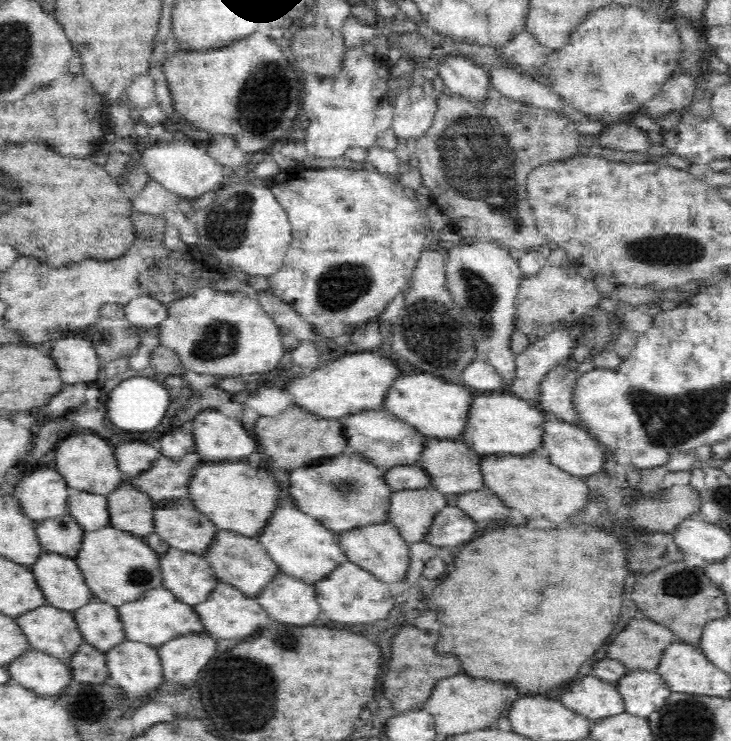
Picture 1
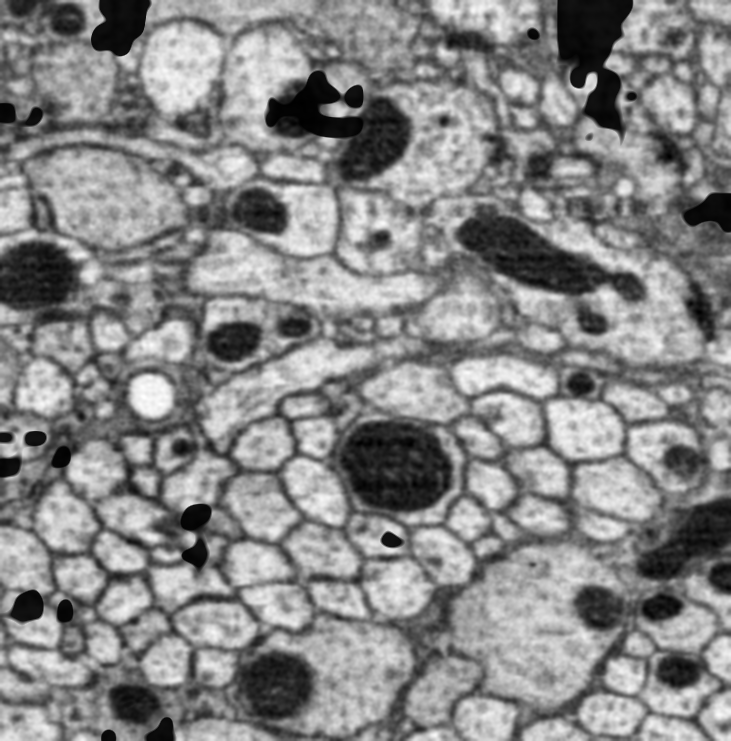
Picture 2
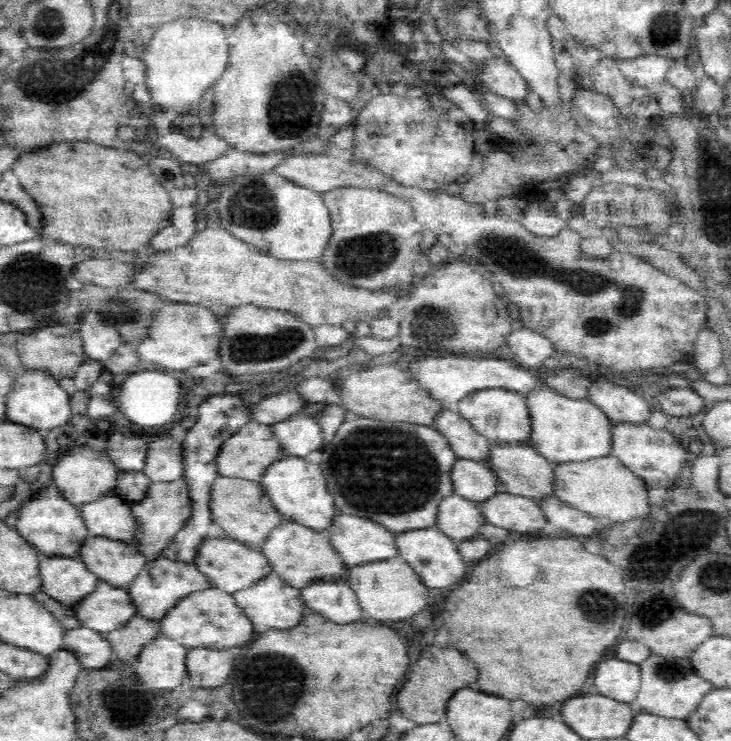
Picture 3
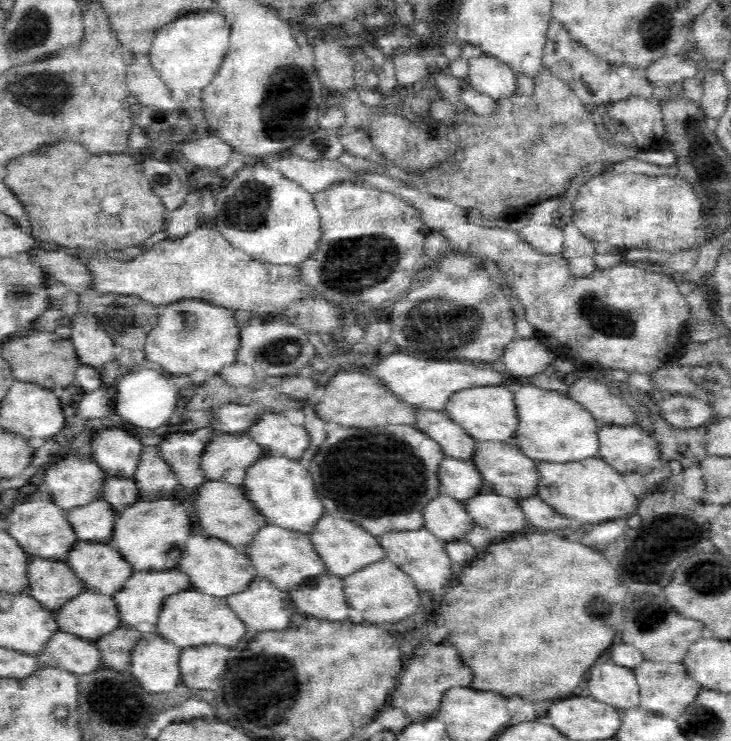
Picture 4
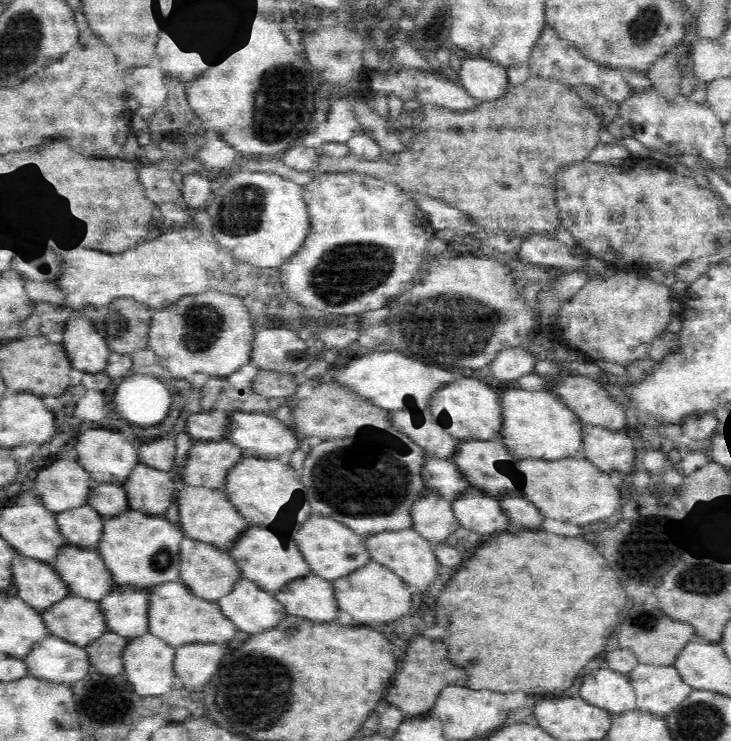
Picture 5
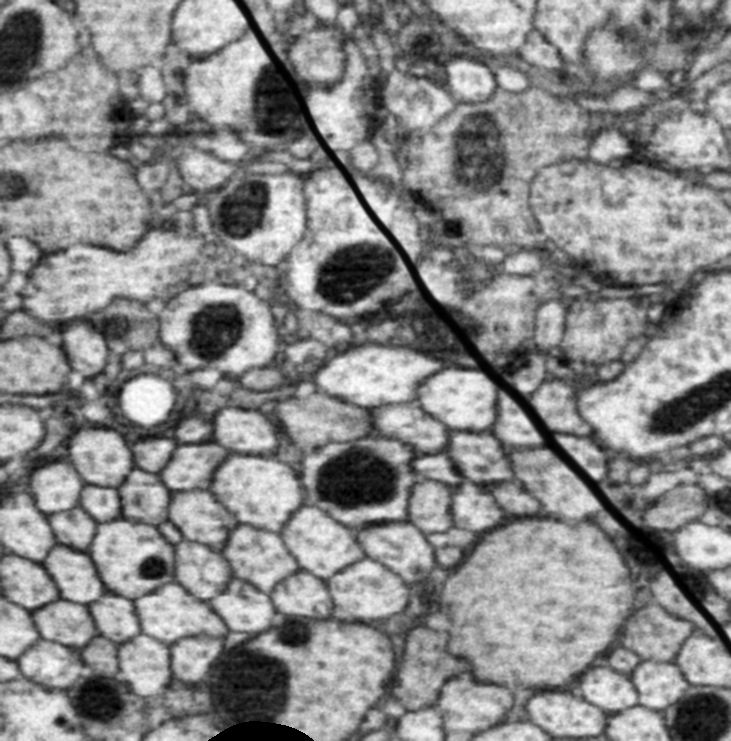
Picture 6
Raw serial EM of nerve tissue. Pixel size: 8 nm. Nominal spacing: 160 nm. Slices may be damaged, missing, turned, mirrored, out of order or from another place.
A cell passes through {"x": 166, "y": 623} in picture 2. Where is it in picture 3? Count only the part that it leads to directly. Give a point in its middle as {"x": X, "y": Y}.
{"x": 127, "y": 643}

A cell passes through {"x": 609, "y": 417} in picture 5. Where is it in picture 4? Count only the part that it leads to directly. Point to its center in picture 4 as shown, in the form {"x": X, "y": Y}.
{"x": 609, "y": 409}

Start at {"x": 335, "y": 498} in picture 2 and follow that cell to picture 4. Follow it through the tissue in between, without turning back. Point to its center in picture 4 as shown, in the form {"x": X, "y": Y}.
{"x": 284, "y": 489}

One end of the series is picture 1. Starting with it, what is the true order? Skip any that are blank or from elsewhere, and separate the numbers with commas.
1, 6, 5, 4, 3, 2

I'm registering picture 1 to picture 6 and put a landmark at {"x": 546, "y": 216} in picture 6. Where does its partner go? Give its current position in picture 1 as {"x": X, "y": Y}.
{"x": 552, "y": 212}

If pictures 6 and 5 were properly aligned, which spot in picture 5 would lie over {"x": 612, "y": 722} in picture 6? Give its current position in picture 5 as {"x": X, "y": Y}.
{"x": 605, "y": 727}

